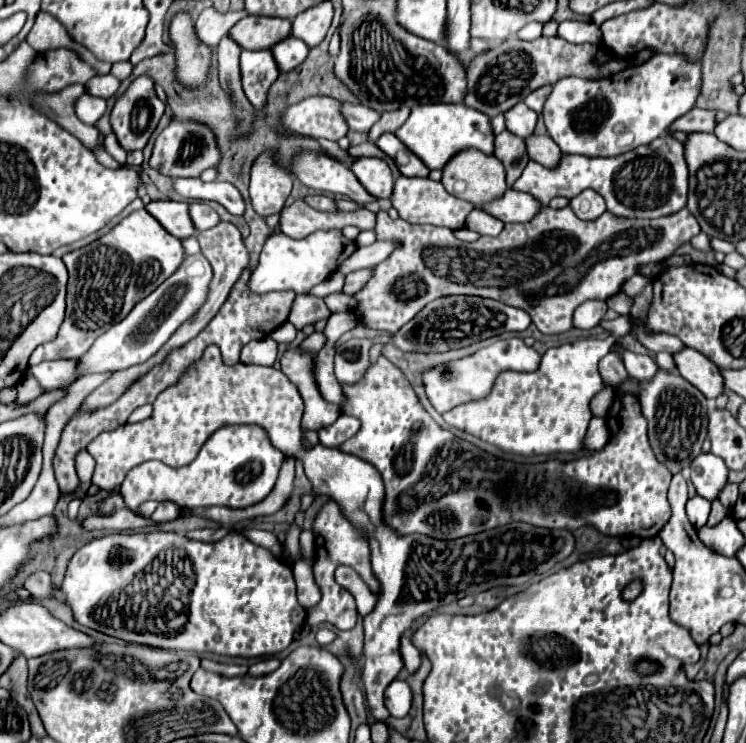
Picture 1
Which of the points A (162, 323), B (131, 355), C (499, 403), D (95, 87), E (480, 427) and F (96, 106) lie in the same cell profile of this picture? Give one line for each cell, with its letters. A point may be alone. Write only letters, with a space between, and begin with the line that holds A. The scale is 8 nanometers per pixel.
A B
C E
D
F

